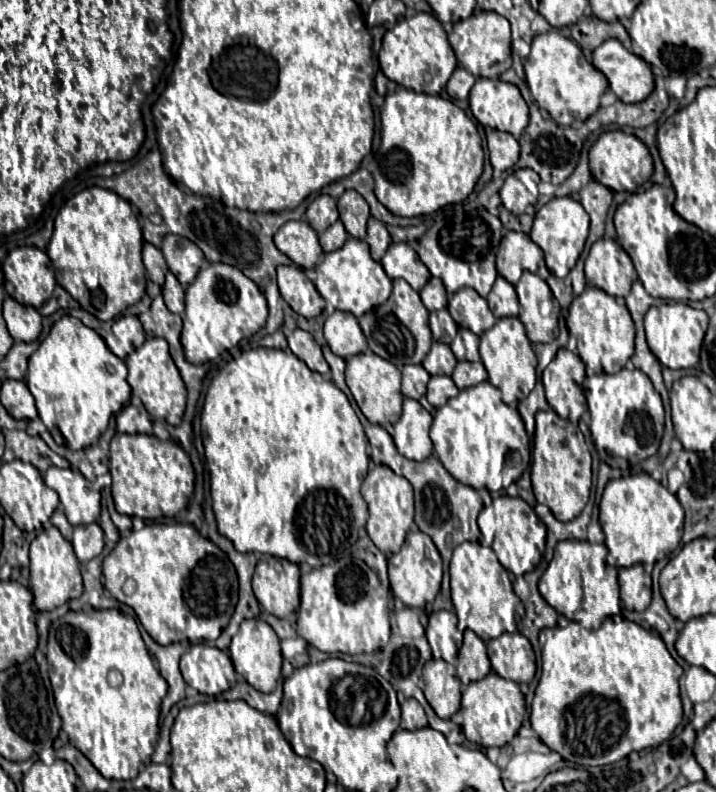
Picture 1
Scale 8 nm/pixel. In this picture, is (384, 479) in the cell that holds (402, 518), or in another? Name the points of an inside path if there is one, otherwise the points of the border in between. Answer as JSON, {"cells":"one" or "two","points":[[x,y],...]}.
{"cells":"one","points":[[397,511],[392,492]]}

